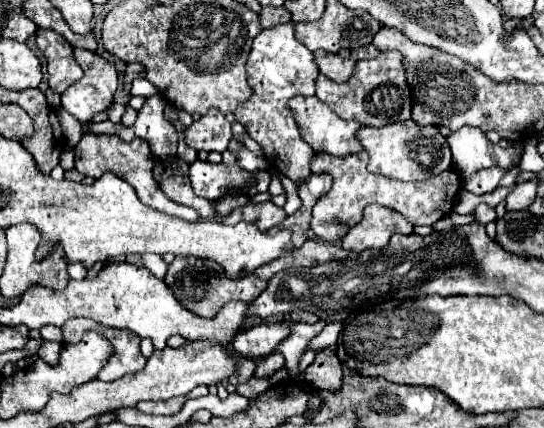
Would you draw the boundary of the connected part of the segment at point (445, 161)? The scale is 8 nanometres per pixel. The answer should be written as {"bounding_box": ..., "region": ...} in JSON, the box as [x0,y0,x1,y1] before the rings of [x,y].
{"bounding_box":[357,121,451,181],"region":[[[399,121],[385,127],[361,127],[357,131],[357,139],[363,149],[369,153],[367,169],[371,173],[387,175],[399,181],[425,181],[435,177],[451,167],[451,149],[447,139],[433,125],[415,125],[415,121]]]}

